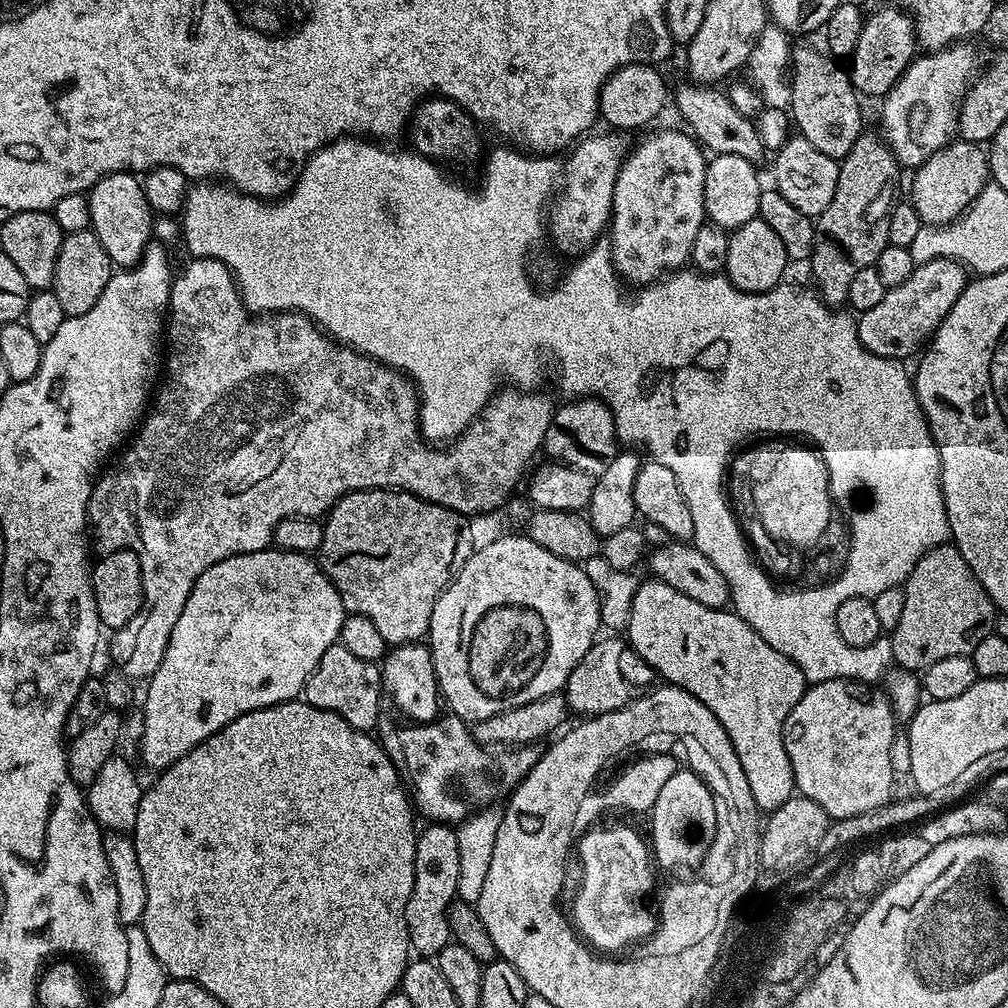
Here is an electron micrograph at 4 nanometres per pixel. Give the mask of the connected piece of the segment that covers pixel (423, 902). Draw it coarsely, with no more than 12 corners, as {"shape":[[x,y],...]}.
{"shape":[[456,828],[416,837],[408,942],[434,958],[450,943],[457,899]]}

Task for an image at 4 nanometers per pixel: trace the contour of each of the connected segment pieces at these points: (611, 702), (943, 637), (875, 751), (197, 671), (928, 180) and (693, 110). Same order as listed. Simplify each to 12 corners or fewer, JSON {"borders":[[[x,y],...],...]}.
{"borders":[[[616,634],[597,639],[568,675],[573,713],[601,716],[654,684]],[[955,544],[902,587],[892,659],[916,674],[971,656],[998,609]],[[851,680],[784,723],[799,795],[833,820],[893,799],[898,721]],[[311,555],[231,556],[147,681],[163,770],[297,699],[346,609]],[[956,140],[915,169],[921,223],[951,224],[990,176],[989,155]],[[687,82],[674,92],[687,131],[709,153],[766,156],[755,123],[727,91]]]}

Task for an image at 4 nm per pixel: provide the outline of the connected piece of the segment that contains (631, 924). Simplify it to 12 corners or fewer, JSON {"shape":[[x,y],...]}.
{"shape":[[630,828],[578,840],[582,884],[572,920],[618,950],[656,916],[647,843]]}

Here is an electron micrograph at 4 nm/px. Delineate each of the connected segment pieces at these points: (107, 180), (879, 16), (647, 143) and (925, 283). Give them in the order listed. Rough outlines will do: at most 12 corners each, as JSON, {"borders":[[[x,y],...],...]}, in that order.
{"borders":[[[133,173],[87,193],[90,228],[113,265],[140,262],[154,213]],[[899,6],[864,21],[850,57],[857,93],[887,96],[917,52]],[[651,132],[614,182],[621,281],[692,259],[706,222],[701,145]],[[957,260],[917,264],[859,313],[874,354],[915,357],[969,280]]]}

